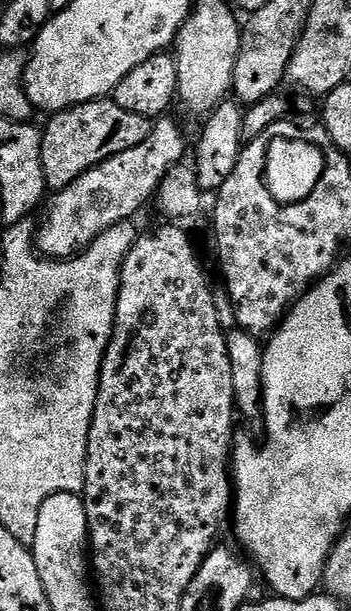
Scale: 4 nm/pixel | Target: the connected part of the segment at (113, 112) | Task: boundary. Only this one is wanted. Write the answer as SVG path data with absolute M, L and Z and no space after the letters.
M100 99L73 105L62 109L50 118L47 126L42 126L43 142L41 143L41 167L45 167L47 188L58 191L69 187L85 171L100 165L113 155L121 155L121 151L129 151L129 147L137 147L137 143L145 143L149 139L152 122L133 111L125 111L113 99Z

